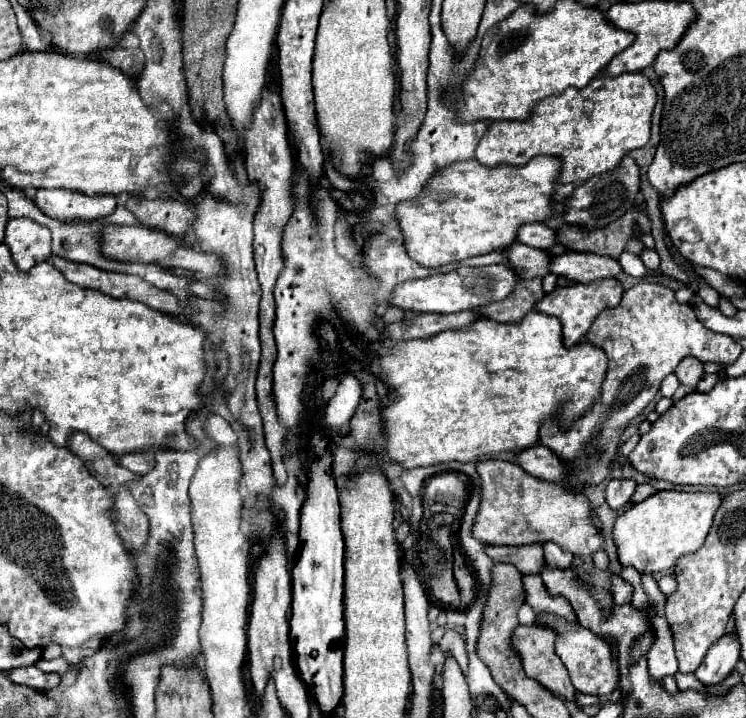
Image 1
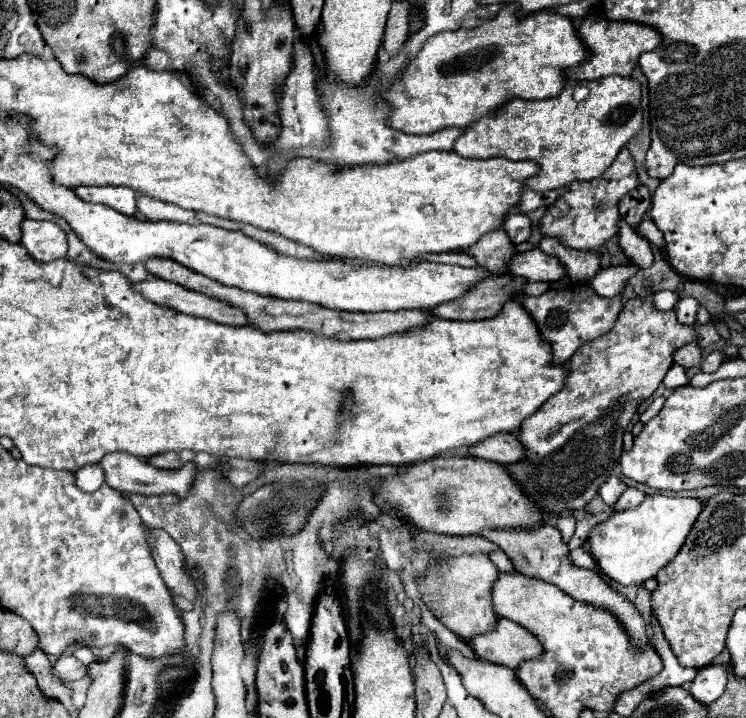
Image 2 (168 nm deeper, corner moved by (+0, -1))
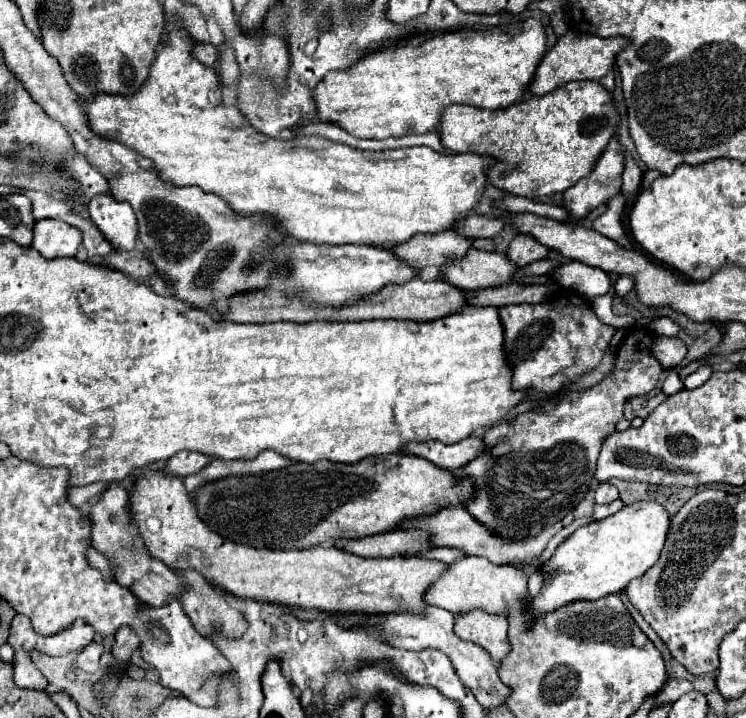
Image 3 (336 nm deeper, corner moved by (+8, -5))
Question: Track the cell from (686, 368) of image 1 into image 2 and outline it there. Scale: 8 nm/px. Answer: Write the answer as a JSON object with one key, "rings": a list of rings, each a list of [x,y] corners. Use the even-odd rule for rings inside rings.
{"rings":[[[697,342],[685,344],[683,348],[679,348],[679,352],[675,352],[675,364],[679,364],[685,370],[693,368],[693,366],[699,366],[701,360],[703,360],[703,352],[701,352]]]}

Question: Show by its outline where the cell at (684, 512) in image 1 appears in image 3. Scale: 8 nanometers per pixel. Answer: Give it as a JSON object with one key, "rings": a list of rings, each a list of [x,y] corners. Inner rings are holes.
{"rings":[[[635,502],[623,506],[617,514],[605,520],[581,526],[559,544],[555,554],[545,564],[541,564],[545,582],[541,592],[529,602],[527,614],[535,618],[577,600],[599,600],[607,594],[625,590],[631,580],[643,576],[655,560],[659,560],[669,520],[671,518],[661,504]]]}

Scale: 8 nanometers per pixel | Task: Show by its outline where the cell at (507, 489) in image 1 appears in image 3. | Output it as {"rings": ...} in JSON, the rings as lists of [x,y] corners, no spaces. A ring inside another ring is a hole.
{"rings":[[[399,452],[357,464],[295,462],[283,470],[219,478],[197,488],[195,506],[199,518],[231,542],[301,550],[327,544],[331,538],[363,538],[393,530],[399,520],[409,516],[435,512],[443,504],[463,504],[473,494],[471,488],[469,478],[457,480],[453,472],[443,472],[423,458]]]}

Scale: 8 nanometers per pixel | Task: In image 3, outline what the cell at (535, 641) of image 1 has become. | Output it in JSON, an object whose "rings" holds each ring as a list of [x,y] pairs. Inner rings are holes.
{"rings":[[[483,610],[459,612],[455,618],[455,634],[461,640],[471,640],[485,648],[493,660],[503,660],[509,652],[507,644],[507,616],[505,614],[489,614]]]}

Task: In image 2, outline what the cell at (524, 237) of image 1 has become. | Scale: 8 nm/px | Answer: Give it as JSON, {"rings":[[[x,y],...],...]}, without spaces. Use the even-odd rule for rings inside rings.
{"rings":[[[511,212],[511,216],[507,216],[507,224],[503,226],[503,230],[509,234],[509,238],[515,244],[523,244],[523,242],[529,240],[533,226],[531,226],[529,216],[525,216],[525,214],[513,214]]]}

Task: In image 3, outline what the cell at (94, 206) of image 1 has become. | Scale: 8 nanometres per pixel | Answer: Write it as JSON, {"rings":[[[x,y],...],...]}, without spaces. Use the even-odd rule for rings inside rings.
{"rings":[[[111,194],[95,196],[89,204],[89,214],[99,232],[115,250],[133,250],[137,238],[137,220],[129,204],[115,202]]]}

